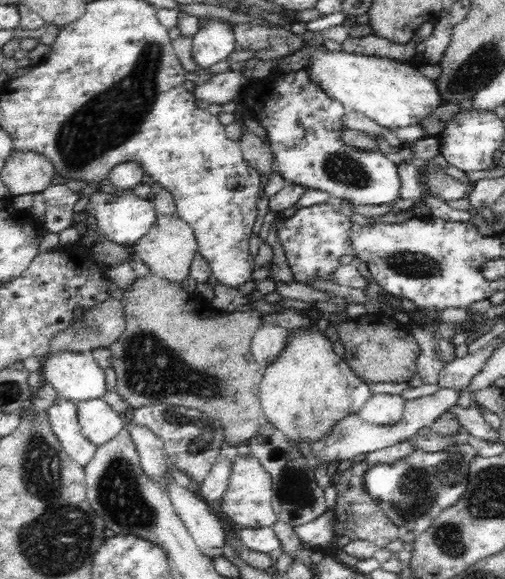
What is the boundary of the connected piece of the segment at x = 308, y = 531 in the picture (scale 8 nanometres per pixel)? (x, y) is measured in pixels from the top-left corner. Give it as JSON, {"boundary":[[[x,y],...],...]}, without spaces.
{"boundary":[[[328,509],[315,518],[310,523],[301,524],[300,526],[295,526],[295,535],[304,544],[314,549],[316,547],[329,547],[334,540],[335,532],[333,531],[333,512],[335,510]]]}

